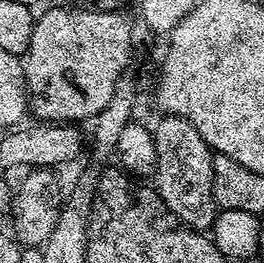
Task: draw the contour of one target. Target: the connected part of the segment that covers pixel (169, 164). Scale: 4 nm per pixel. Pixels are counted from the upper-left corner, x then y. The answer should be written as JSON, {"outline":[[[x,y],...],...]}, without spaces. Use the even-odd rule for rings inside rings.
{"outline":[[[162,115],[157,128],[152,129],[157,167],[155,187],[163,202],[179,218],[182,224],[194,230],[209,230],[219,211],[213,200],[213,158],[214,153],[203,142],[199,130],[178,116]]]}

